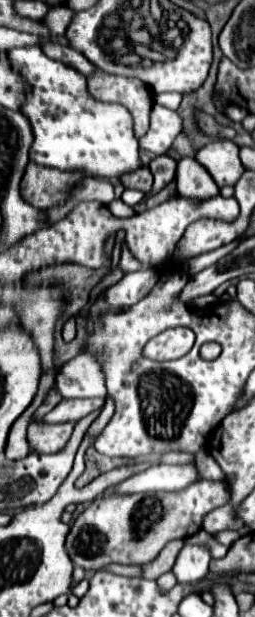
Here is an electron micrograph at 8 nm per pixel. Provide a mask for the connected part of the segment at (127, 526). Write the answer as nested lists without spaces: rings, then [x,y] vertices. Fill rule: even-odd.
[[[197,479],[183,491],[167,493],[135,493],[135,495],[103,495],[97,497],[71,525],[65,549],[73,565],[85,571],[99,571],[111,563],[145,565],[151,563],[161,549],[175,539],[195,535],[203,527],[203,517],[221,507],[229,499],[223,481]]]

